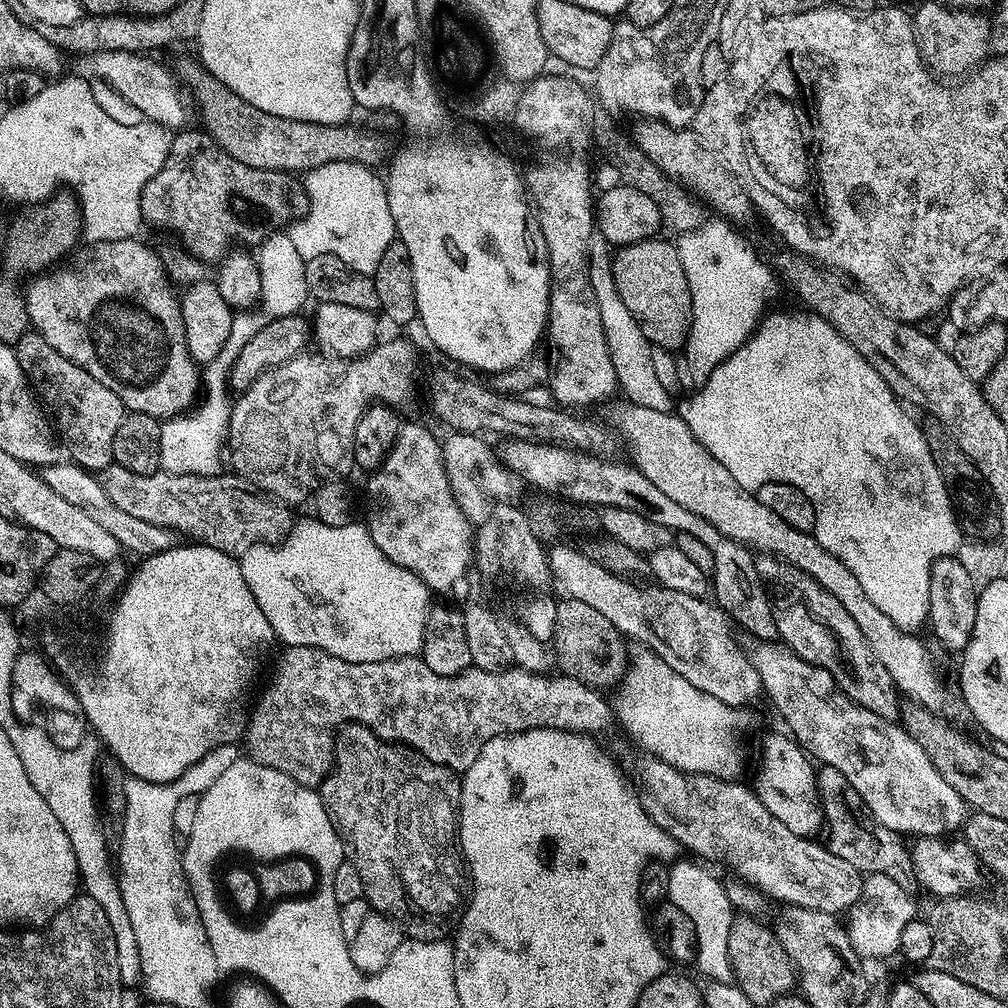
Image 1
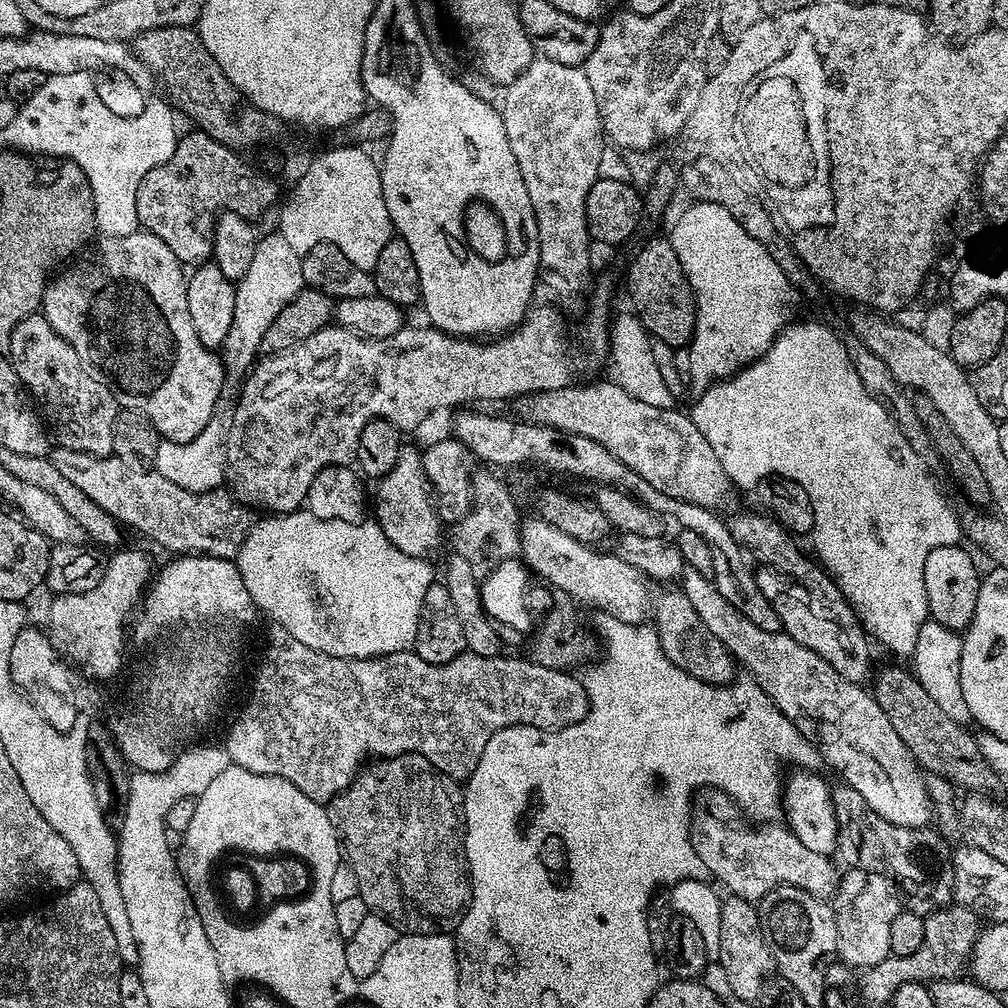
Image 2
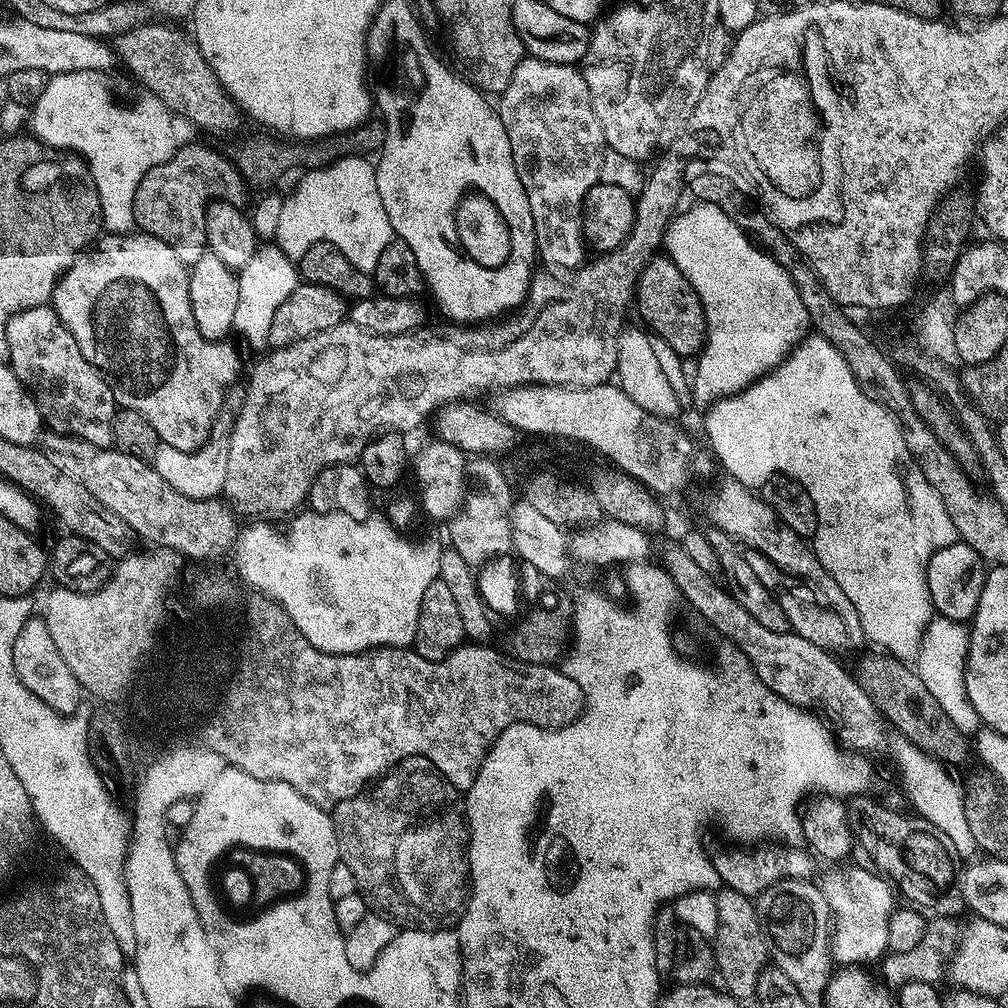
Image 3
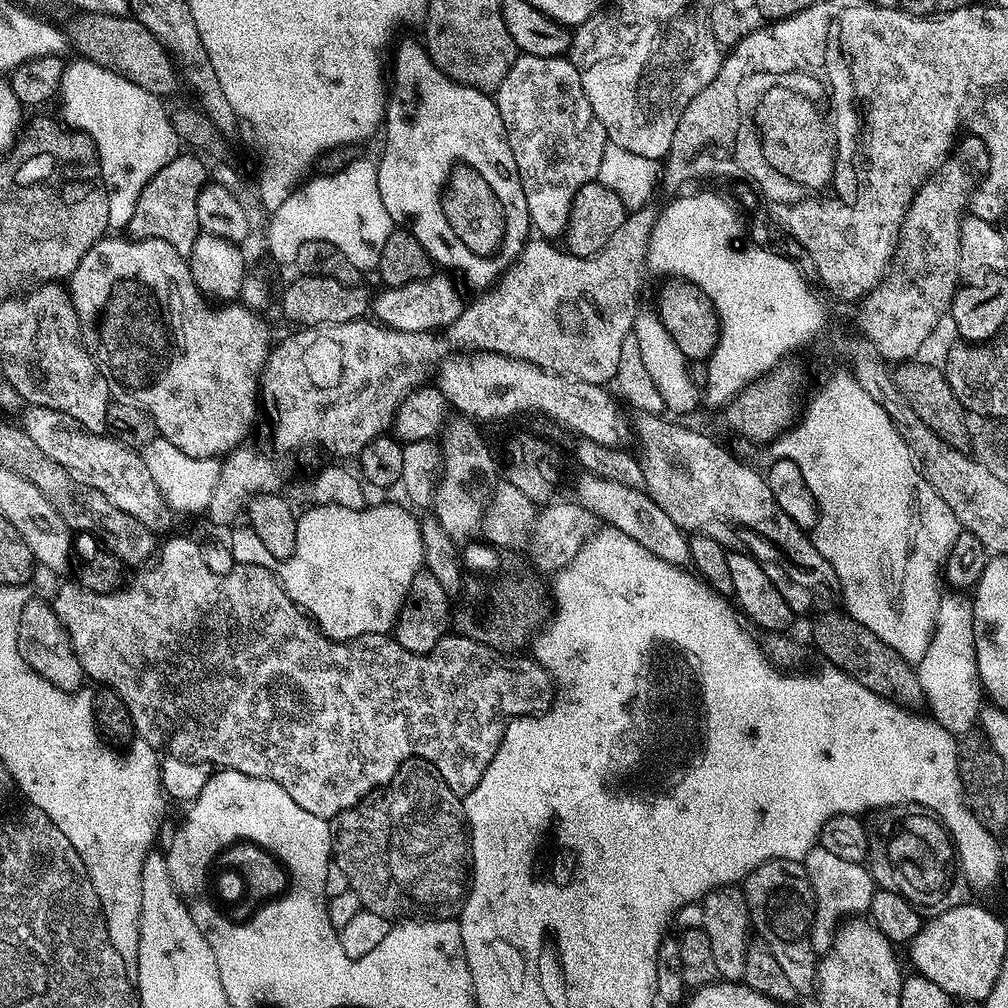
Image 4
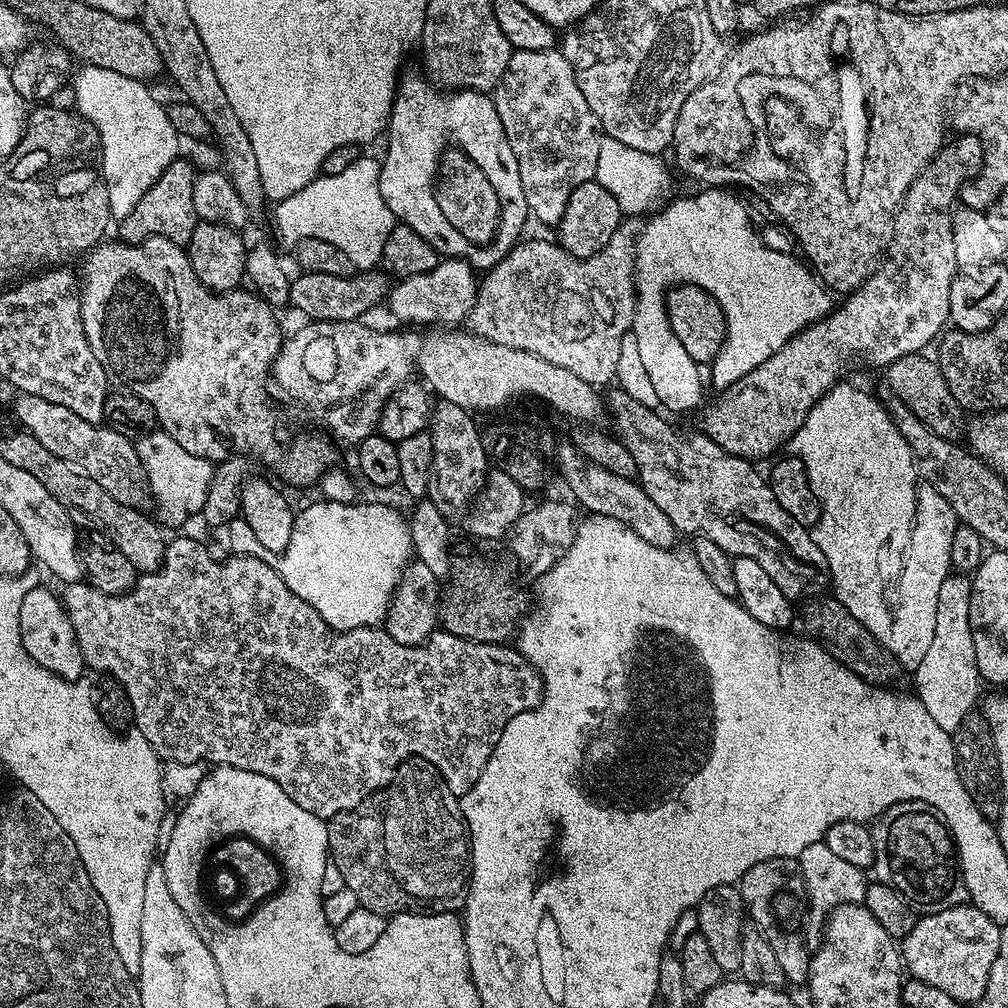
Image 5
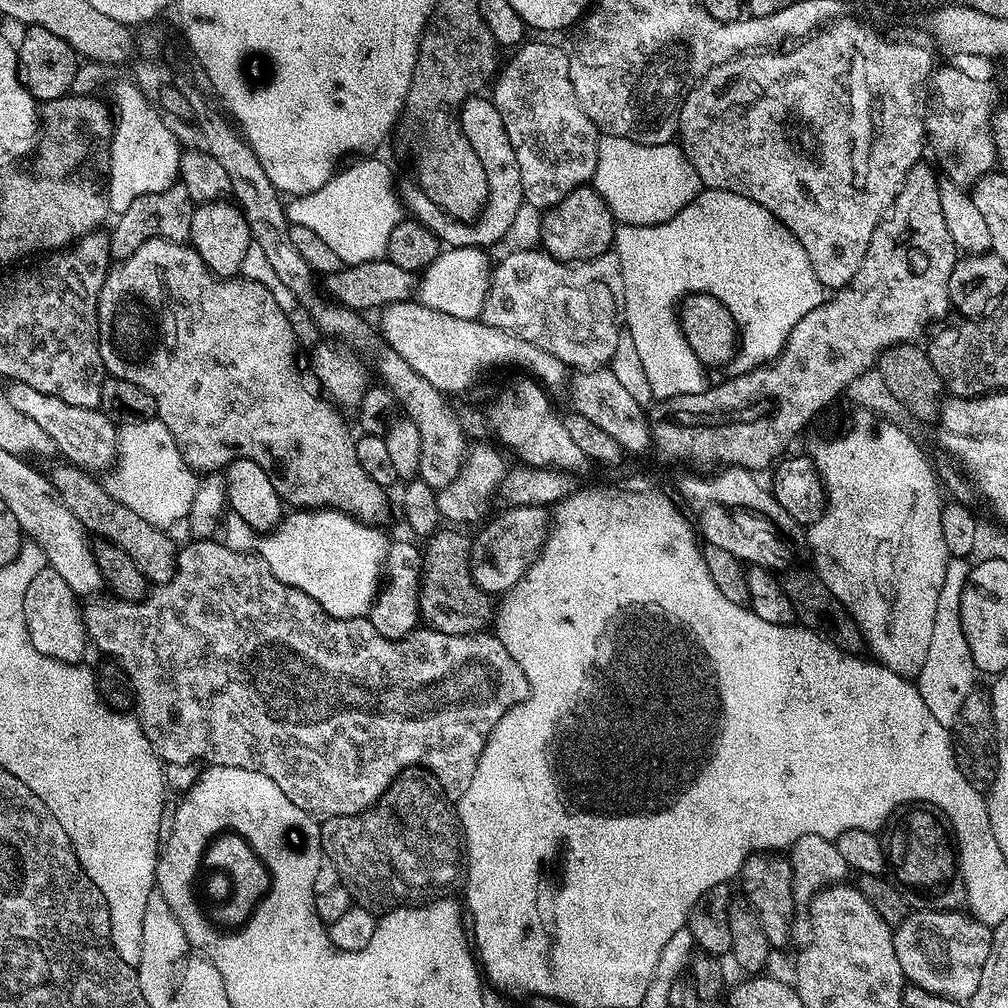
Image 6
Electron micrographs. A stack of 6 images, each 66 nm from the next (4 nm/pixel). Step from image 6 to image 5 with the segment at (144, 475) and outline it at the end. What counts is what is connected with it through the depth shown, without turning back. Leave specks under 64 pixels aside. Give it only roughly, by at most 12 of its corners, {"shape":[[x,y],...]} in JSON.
{"shape":[[162,430],[135,441],[165,525],[203,513],[213,461]]}

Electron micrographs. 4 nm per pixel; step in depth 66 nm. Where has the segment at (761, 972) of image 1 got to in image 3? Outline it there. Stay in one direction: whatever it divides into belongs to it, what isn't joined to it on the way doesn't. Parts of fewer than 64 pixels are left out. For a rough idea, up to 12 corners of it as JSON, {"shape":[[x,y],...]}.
{"shape":[[715,893],[716,970],[741,1002],[756,994],[766,941],[753,897]]}

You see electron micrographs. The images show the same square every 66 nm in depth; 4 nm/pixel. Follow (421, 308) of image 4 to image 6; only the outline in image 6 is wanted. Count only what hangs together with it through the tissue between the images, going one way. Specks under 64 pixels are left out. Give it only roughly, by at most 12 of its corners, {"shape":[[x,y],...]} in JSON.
{"shape":[[445,247],[418,303],[475,320],[490,279],[483,248]]}

